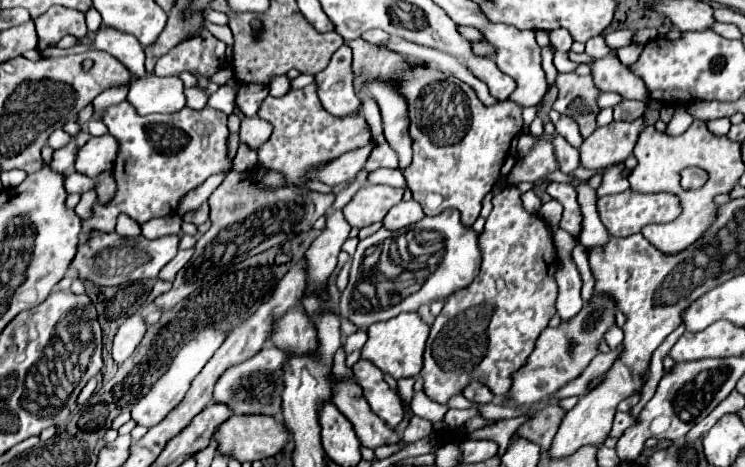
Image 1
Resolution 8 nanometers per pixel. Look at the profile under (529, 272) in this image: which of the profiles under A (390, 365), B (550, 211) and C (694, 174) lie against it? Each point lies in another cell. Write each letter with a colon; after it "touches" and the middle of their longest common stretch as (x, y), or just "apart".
A: touches (424, 350)
B: touches (544, 222)
C: apart

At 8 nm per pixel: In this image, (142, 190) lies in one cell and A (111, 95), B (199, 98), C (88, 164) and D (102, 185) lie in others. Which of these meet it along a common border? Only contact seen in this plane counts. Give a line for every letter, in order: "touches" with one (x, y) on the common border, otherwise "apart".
A: touches (112, 105)
B: touches (195, 109)
C: touches (117, 149)
D: touches (114, 190)

